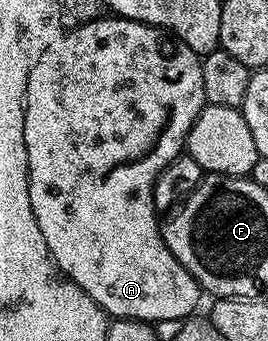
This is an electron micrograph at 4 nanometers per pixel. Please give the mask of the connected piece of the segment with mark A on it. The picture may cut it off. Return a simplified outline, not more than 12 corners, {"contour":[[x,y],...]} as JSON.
{"contour":[[100,16],[29,79],[29,204],[115,320],[201,287],[153,192],[201,58]]}

